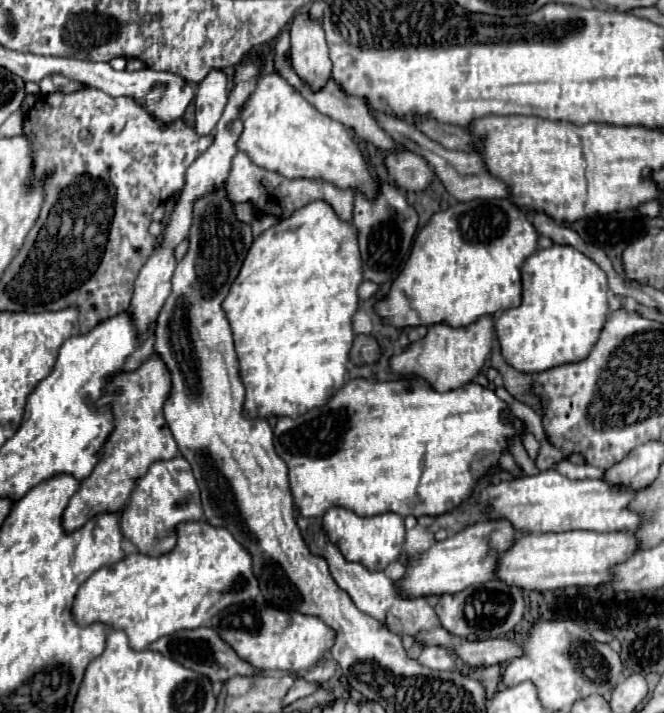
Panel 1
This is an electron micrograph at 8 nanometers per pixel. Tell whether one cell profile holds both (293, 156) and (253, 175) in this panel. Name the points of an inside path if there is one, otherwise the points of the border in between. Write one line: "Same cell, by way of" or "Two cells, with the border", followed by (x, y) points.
Two cells, with the border (238, 151), (244, 152), (253, 164), (278, 172), (285, 176), (285, 178), (321, 179), (339, 187)

